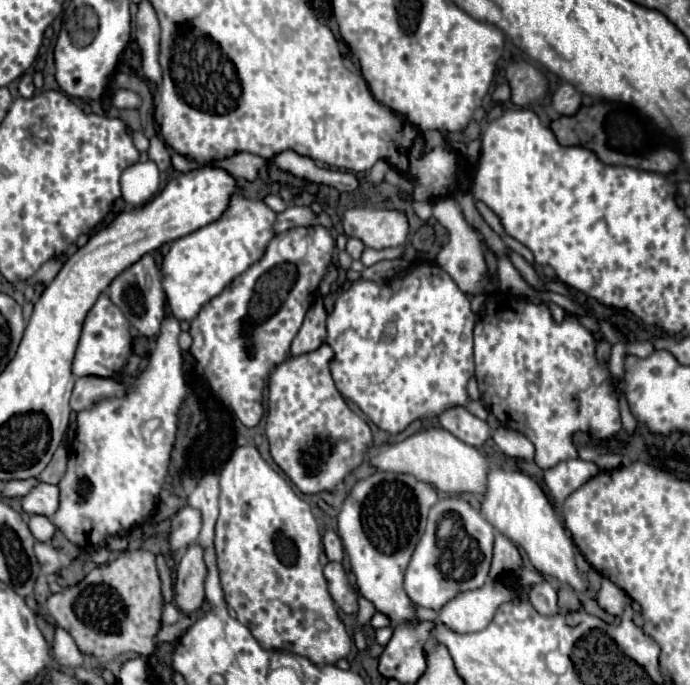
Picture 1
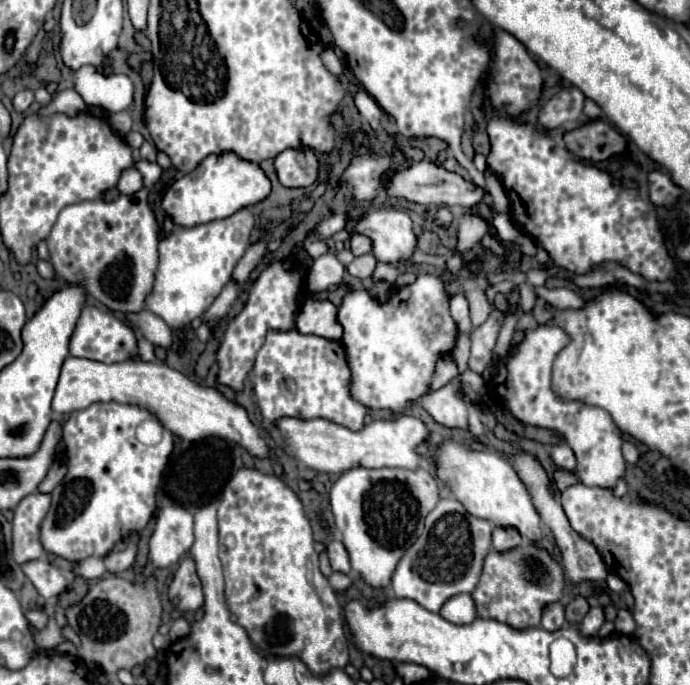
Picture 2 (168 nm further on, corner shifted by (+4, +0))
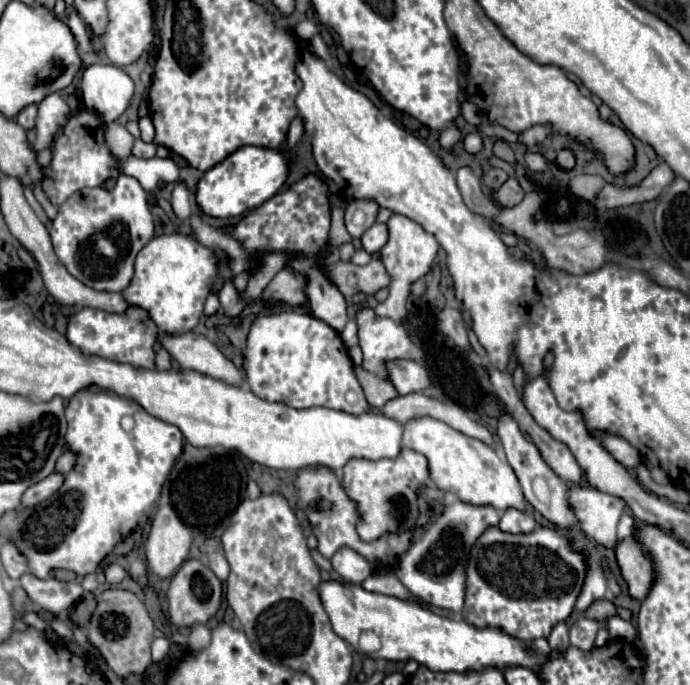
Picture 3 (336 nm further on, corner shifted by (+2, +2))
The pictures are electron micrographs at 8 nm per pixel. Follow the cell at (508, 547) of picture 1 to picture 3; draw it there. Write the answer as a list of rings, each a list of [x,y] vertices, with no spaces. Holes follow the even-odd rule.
[[[506,509],[498,523],[498,527],[506,533],[530,533],[536,529],[536,525],[536,519],[528,511],[518,509]]]

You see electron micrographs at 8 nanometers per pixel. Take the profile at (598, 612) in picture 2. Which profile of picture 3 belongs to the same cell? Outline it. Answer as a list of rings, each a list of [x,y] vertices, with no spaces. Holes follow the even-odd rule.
[[[580,617],[572,627],[570,627],[570,643],[578,647],[580,651],[590,651],[594,647],[594,639],[598,633],[598,623],[586,617]]]

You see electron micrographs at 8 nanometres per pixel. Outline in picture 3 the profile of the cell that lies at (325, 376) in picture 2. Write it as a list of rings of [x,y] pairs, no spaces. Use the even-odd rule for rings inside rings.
[[[282,311],[256,317],[250,325],[244,361],[250,389],[266,401],[280,401],[294,409],[328,407],[352,415],[370,409],[344,341],[328,323],[310,313]]]

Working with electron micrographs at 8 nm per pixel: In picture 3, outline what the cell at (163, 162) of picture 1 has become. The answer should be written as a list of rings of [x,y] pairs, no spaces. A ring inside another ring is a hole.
[[[136,139],[134,147],[132,147],[132,155],[134,157],[156,157],[156,145],[144,143],[142,139]]]

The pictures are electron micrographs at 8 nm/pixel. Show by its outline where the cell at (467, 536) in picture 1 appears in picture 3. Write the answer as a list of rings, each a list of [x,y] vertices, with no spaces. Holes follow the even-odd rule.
[[[464,501],[446,505],[442,515],[426,527],[426,531],[412,543],[410,551],[398,561],[398,579],[412,591],[412,595],[420,597],[422,601],[440,609],[448,609],[452,613],[460,613],[464,603],[464,565],[468,553],[476,537],[480,537],[488,525],[498,525],[498,521],[500,511],[490,505],[470,505]]]

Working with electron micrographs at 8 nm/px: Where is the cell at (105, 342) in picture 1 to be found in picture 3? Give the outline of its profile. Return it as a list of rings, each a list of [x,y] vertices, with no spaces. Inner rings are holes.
[[[84,307],[68,319],[68,341],[84,355],[98,355],[110,361],[128,363],[132,367],[154,369],[154,343],[158,341],[158,327],[142,307],[128,307],[124,313],[106,313],[100,309]]]

